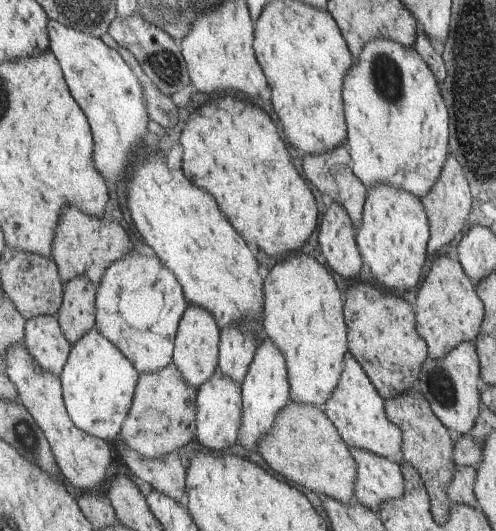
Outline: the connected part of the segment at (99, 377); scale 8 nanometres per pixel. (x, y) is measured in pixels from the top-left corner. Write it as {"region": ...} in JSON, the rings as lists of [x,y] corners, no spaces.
{"region":[[[97,327],[72,345],[67,364],[60,374],[67,410],[74,423],[102,439],[120,439],[124,420],[130,414],[140,372]]]}

